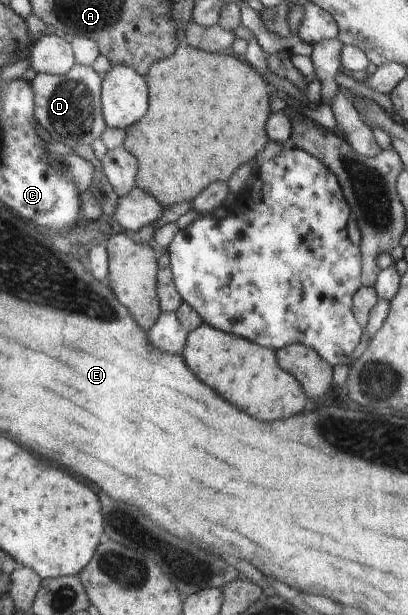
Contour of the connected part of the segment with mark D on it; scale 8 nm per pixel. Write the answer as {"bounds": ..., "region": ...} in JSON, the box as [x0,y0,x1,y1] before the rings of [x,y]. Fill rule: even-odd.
{"bounds":[31,63,105,146],"region":[[[75,63],[66,75],[37,73],[31,83],[34,92],[34,115],[43,128],[46,128],[52,138],[69,146],[92,144],[105,130],[99,94],[101,76],[91,65]]]}

